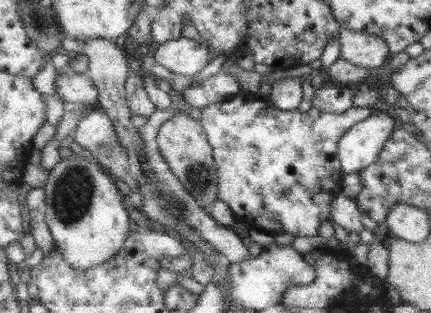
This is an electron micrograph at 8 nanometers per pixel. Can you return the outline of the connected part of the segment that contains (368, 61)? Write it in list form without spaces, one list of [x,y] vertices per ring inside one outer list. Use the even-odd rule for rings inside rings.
[[[338,26],[336,37],[340,44],[338,58],[361,68],[378,69],[384,65],[385,59],[391,55],[384,40],[378,36],[358,33]]]

